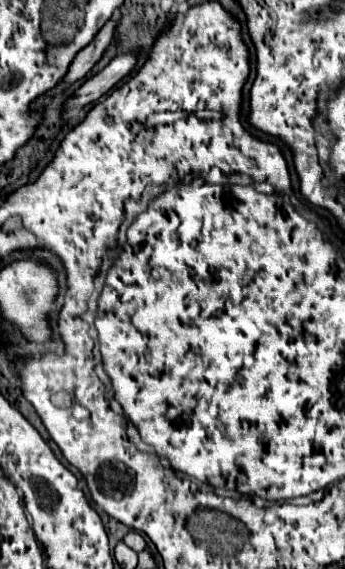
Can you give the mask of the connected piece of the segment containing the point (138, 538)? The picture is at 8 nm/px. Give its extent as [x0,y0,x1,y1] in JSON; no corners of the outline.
[123,532,145,552]

